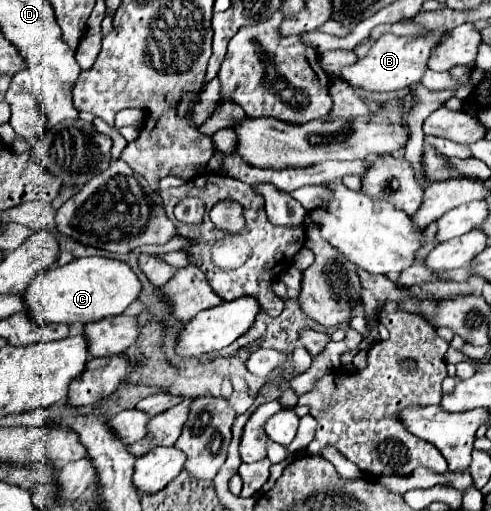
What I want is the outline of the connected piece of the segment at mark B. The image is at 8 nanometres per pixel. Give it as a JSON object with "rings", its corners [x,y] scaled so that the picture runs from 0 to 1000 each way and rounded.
{"rings":[[[876,63],[872,70],[802,70],[802,67],[778,67],[749,98],[741,114],[729,114],[725,125],[705,129],[692,141],[692,153],[717,168],[737,172],[749,180],[807,180],[819,172],[831,172],[859,157],[859,145],[868,141],[872,114],[880,106],[880,94],[900,78],[904,67]]]}

